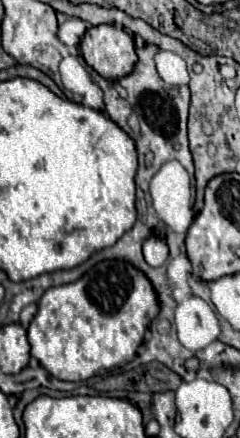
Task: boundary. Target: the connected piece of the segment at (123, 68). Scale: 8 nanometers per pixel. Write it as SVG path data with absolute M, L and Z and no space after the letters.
M114 25L90 27L80 41L80 51L84 61L108 81L130 75L138 61L132 35Z

